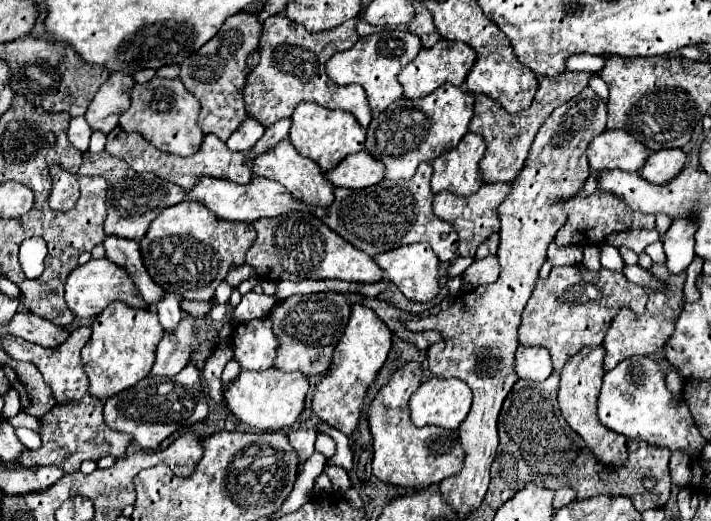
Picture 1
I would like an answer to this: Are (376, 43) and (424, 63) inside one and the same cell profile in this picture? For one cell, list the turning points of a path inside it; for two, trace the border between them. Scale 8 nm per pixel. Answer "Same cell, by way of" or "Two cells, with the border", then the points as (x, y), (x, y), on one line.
Two cells, with the border (404, 97), (403, 86), (401, 86), (398, 79), (399, 72), (409, 62), (412, 62), (422, 49)

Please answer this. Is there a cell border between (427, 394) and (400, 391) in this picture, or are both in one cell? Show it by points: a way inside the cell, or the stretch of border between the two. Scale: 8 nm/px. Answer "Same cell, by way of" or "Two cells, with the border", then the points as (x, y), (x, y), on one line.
Two cells, with the border (423, 381), (419, 389), (410, 397), (408, 403), (413, 424), (416, 424), (418, 427), (433, 425), (458, 431)

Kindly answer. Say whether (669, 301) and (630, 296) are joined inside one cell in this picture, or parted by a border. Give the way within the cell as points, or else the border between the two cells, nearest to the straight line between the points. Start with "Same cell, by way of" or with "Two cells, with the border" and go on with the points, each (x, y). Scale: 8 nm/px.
Two cells, with the border (602, 346), (603, 338), (613, 318), (623, 308), (628, 308), (632, 315), (635, 316), (641, 316), (645, 312), (648, 302), (647, 290)

